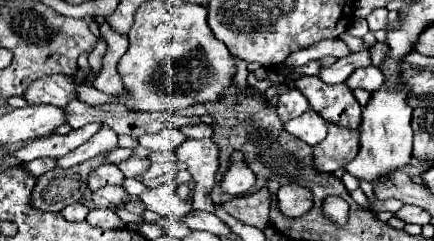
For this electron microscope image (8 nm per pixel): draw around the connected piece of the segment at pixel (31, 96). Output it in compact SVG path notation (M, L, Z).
M54 74L50 78L38 78L38 82L32 82L26 88L26 94L22 98L28 102L28 106L52 104L64 108L70 100L76 98L76 84L72 76L62 74Z

